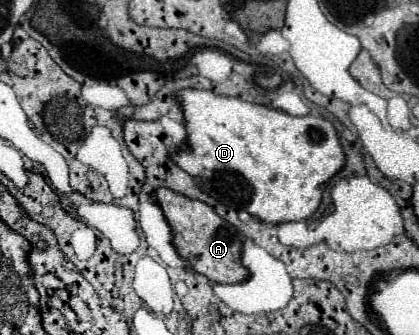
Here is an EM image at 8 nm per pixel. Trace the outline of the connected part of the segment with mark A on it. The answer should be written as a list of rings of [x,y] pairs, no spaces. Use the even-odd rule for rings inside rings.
[[[165,188],[157,190],[155,194],[159,200],[159,206],[163,208],[167,222],[173,228],[173,244],[177,246],[179,254],[191,262],[195,272],[199,272],[219,284],[237,284],[237,282],[247,280],[249,272],[241,264],[243,240],[233,224],[219,218],[217,212],[205,202],[191,200],[183,194],[177,194],[177,192],[171,192]]]

